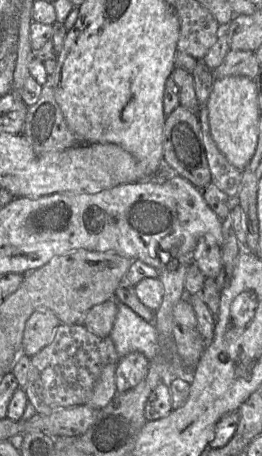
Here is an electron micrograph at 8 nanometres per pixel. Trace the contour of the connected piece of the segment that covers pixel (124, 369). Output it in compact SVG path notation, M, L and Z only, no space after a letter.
M131 352L121 357L116 368L116 390L124 392L138 385L147 375L149 360L141 352Z

